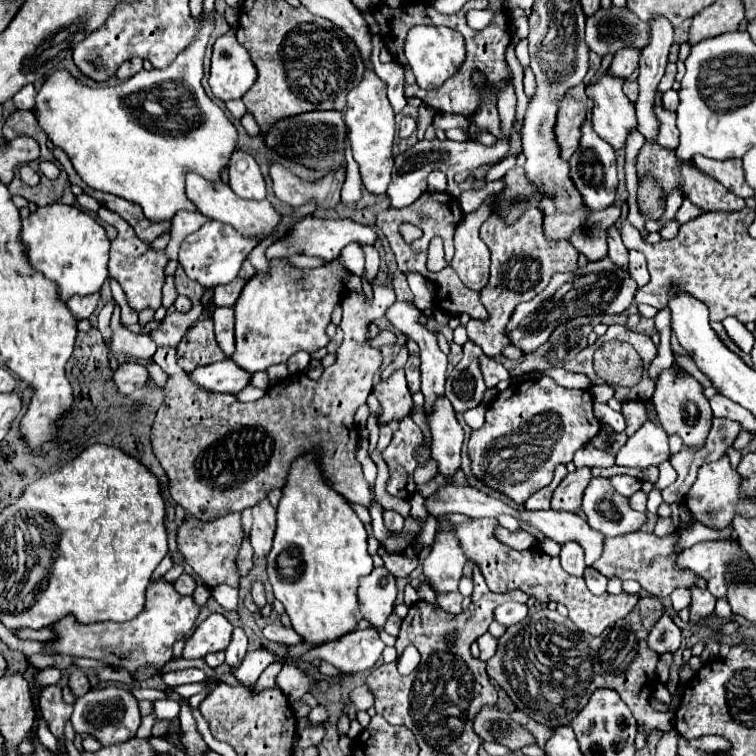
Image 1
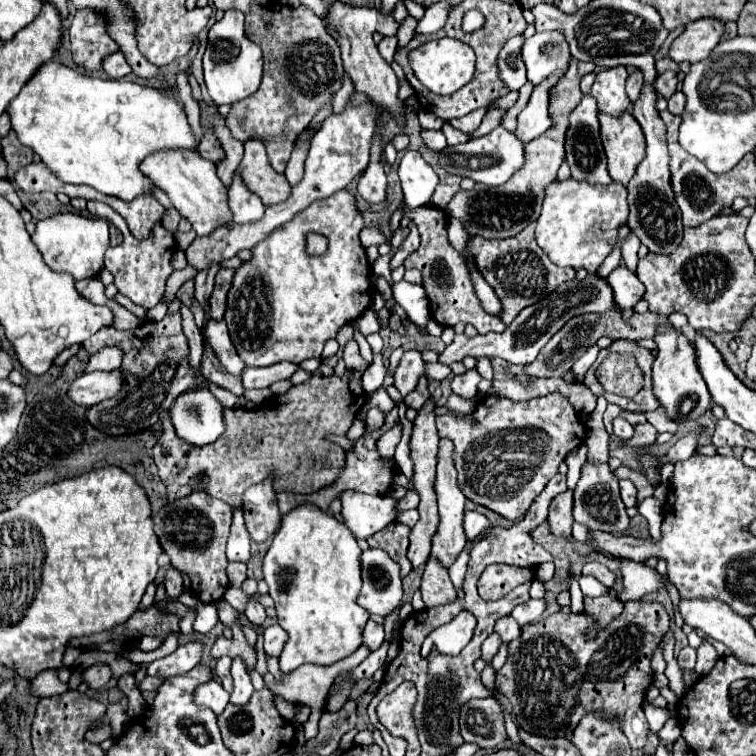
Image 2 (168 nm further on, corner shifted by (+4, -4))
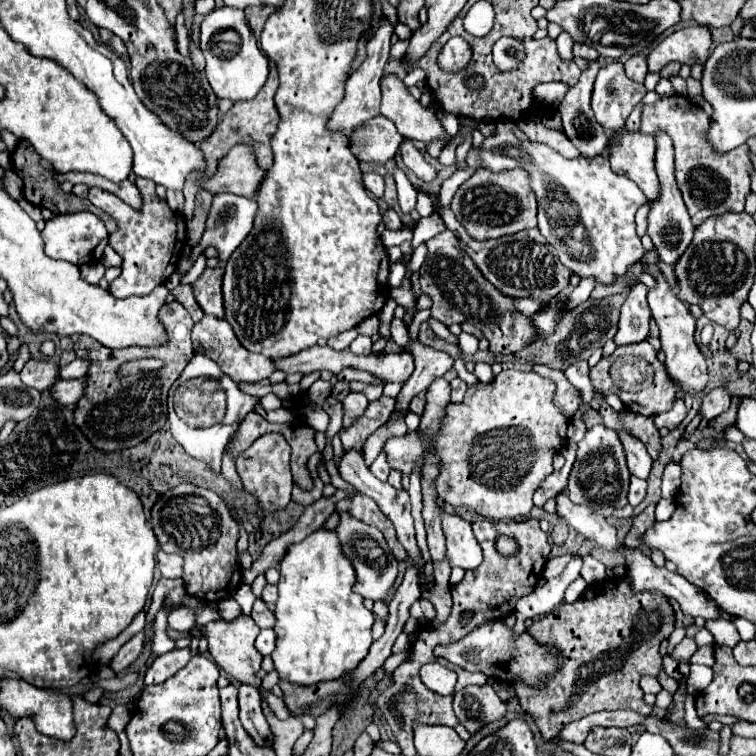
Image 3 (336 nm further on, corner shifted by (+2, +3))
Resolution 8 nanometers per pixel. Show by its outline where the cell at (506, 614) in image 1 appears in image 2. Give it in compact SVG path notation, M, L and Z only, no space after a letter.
M529 599L521 605L517 605L511 613L511 617L519 623L519 625L529 625L535 623L537 619L541 619L543 611L547 609L547 601L545 599Z

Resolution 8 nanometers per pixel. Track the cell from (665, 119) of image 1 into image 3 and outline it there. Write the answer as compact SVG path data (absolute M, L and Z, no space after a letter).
M669 96L669 98L663 98L655 104L649 104L649 106L643 106L643 112L641 112L641 130L647 132L647 134L655 134L657 130L663 130L671 136L673 140L673 146L675 146L675 178L677 178L677 186L683 194L683 200L685 200L685 206L689 210L689 216L691 216L691 222L695 226L699 226L705 218L709 216L715 216L715 214L725 214L725 212L743 212L743 206L745 206L745 196L749 194L749 184L751 184L751 176L749 172L753 170L753 162L749 158L751 150L747 144L731 150L729 154L725 156L719 156L717 152L711 150L711 146L703 140L703 132L709 128L709 116L699 110L687 96Z

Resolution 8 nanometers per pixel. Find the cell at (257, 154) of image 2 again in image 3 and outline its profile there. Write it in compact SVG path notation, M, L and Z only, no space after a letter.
M235 144L225 158L219 160L217 172L211 180L203 182L201 188L219 194L231 192L245 198L255 198L259 194L259 184L265 170L255 164L255 152L247 144Z

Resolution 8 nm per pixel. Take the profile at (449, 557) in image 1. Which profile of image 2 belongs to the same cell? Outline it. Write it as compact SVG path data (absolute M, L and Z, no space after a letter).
M449 439L439 441L439 457L437 457L437 481L435 481L435 493L437 493L437 505L439 505L439 529L433 535L433 549L431 555L435 555L445 567L451 567L461 549L465 547L465 533L463 533L463 507L465 507L465 495L461 495L457 487L457 473L451 461L453 443Z

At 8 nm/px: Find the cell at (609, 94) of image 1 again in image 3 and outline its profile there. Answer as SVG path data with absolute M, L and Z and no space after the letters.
M621 128L621 130L611 132L609 142L611 142L611 146L609 146L611 170L633 180L643 190L647 200L657 198L659 196L659 182L657 182L657 174L655 174L655 140L653 140L653 136L647 136L639 130L631 132L627 128Z

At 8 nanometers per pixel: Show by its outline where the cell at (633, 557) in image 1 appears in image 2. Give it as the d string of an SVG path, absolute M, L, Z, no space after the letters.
M587 563L583 567L583 575L591 575L591 577L595 577L599 583L603 583L607 587L613 587L613 581L615 581L615 575L603 563Z

